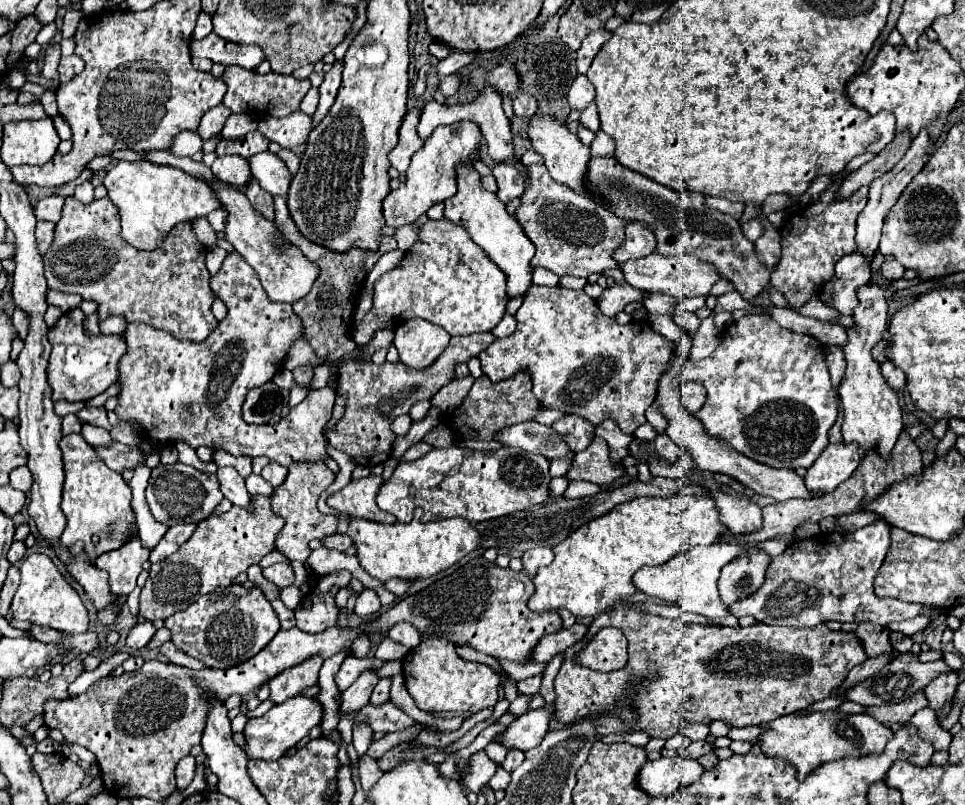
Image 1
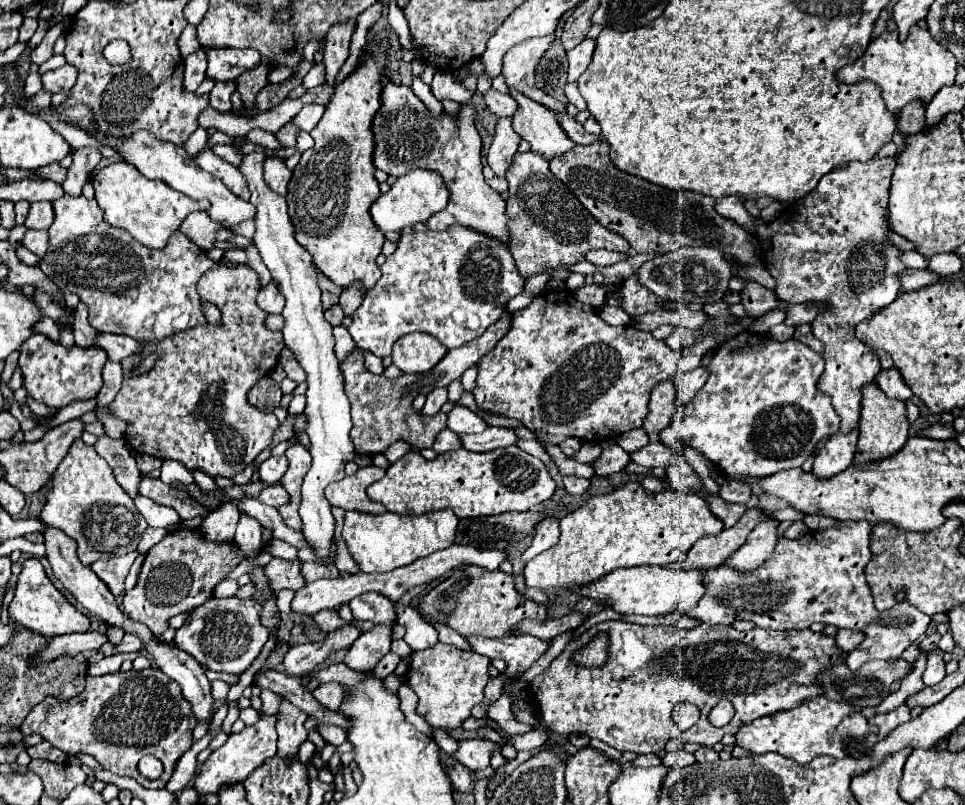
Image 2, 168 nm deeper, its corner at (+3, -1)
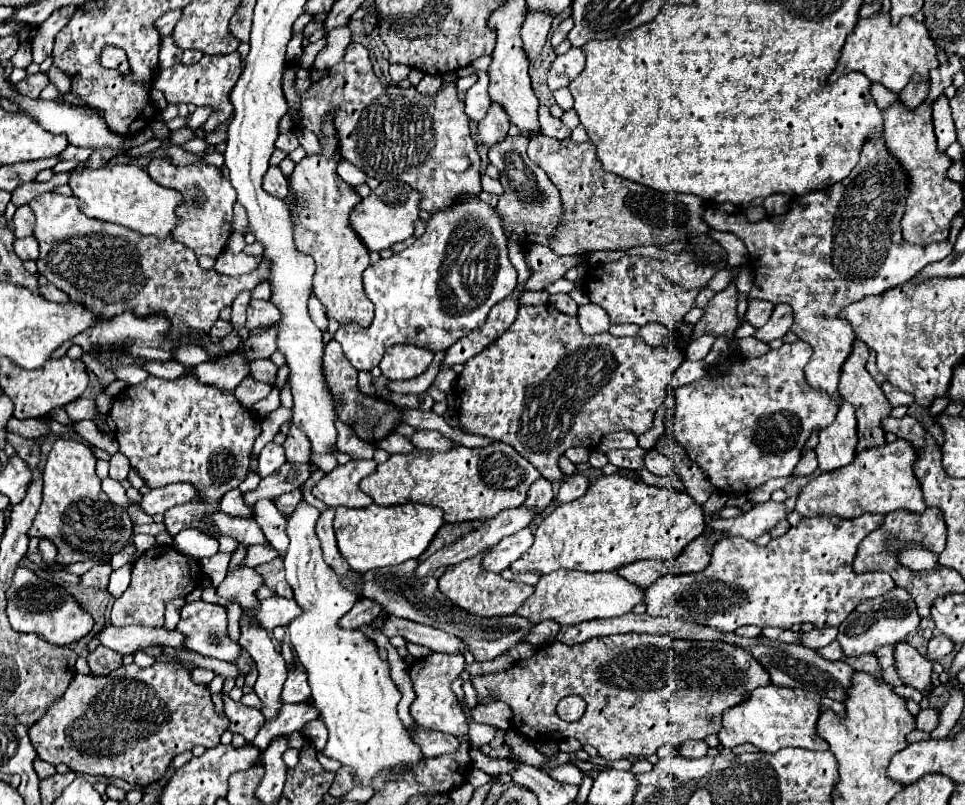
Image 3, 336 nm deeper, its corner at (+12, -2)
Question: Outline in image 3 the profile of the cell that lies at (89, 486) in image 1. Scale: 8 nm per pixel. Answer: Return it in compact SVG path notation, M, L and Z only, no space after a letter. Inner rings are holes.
M60 438L54 442L44 466L44 500L28 536L54 542L58 564L98 560L120 552L132 538L132 520L122 506L110 502L96 476L96 458L82 442Z

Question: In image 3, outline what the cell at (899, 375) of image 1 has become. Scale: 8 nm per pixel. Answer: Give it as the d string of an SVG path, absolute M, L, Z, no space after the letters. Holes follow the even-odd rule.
M884 382L880 388L882 388L884 396L888 398L888 402L890 402L892 406L910 406L910 404L914 402L912 394L906 394L906 392L898 390L898 388L896 388L896 386L892 386L890 382Z

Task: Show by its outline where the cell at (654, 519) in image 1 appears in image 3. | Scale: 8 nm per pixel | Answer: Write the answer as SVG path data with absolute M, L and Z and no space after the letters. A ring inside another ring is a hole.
M620 470L610 476L600 476L578 500L554 508L540 522L534 532L534 544L512 564L512 570L538 570L542 574L558 568L602 572L648 558L672 560L678 558L688 542L704 534L704 528L702 506L690 494L650 486L636 472Z

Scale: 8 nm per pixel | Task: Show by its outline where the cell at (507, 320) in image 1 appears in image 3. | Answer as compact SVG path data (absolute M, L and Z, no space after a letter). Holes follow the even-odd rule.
M524 292L522 298L520 298L520 304L542 304L542 302L548 302L548 292Z

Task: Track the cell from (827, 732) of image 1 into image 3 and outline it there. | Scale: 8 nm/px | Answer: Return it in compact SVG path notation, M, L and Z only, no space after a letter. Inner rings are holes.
M760 686L748 694L748 698L722 714L722 730L718 732L720 744L724 748L734 748L738 744L754 744L762 752L776 752L786 746L808 748L808 750L828 750L828 744L816 734L816 722L820 716L822 702L806 696L799 688Z

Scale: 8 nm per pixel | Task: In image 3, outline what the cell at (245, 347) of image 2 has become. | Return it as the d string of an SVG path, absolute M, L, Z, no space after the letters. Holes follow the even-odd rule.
M148 376L146 382L122 390L112 400L110 410L116 422L116 442L120 452L130 460L148 488L160 488L172 482L188 482L196 486L202 502L176 506L164 514L166 532L174 538L184 528L196 528L218 538L212 526L204 526L204 514L214 514L226 492L238 488L246 478L248 458L260 422L240 406L230 392L220 392L200 384L196 376L180 376L178 380L160 380Z

